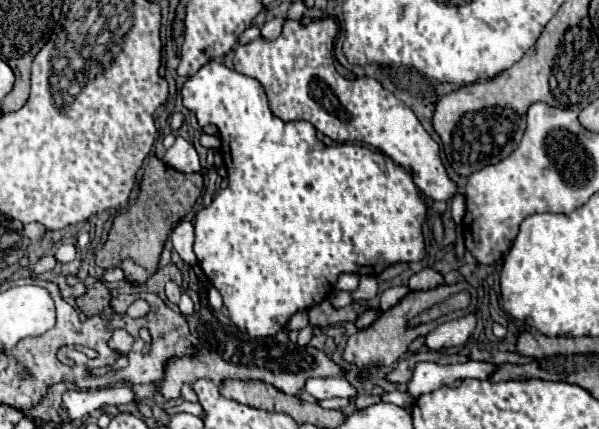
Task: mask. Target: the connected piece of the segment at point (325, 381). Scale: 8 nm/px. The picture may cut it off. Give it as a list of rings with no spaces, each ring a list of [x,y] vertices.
[[[311,378],[305,384],[305,390],[317,400],[335,398],[335,396],[357,396],[357,390],[345,378]]]

